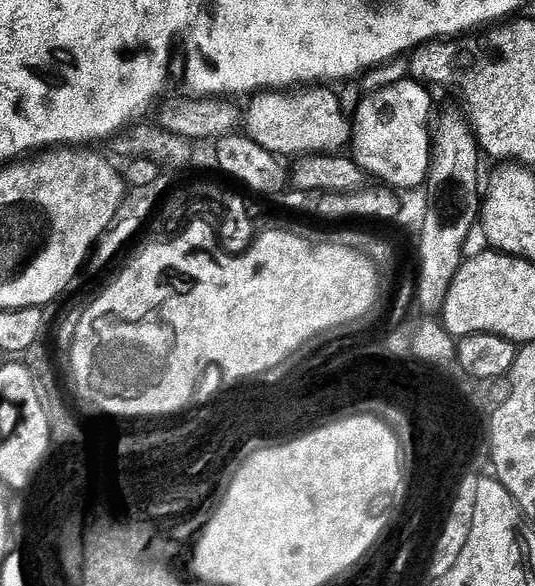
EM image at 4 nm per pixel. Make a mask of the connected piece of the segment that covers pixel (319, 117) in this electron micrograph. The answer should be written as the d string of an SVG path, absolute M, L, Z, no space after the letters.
M304 86L299 90L264 90L253 95L248 104L248 113L243 113L242 124L246 127L246 134L258 146L270 150L281 158L299 158L317 154L336 154L349 147L352 138L353 121L344 113L340 100L331 92L328 86Z

